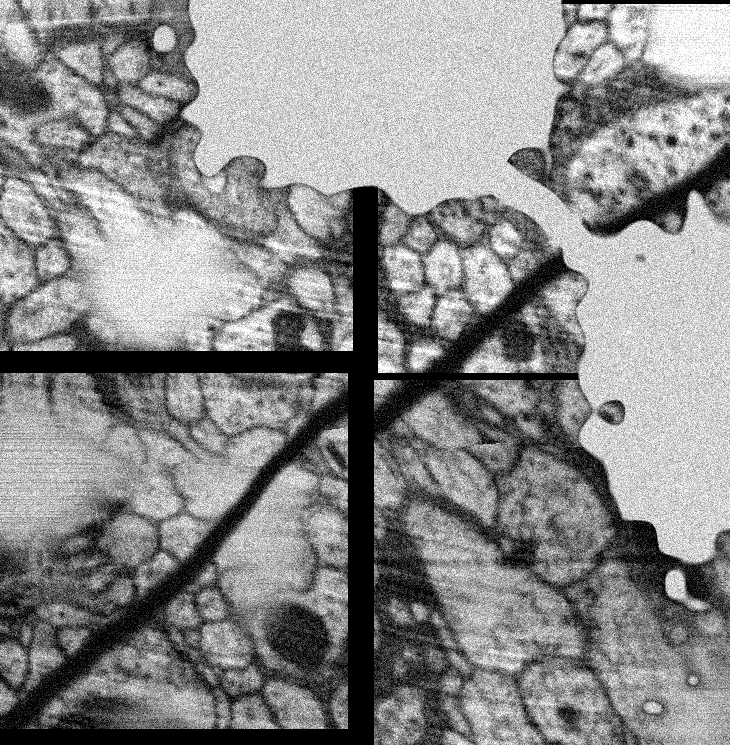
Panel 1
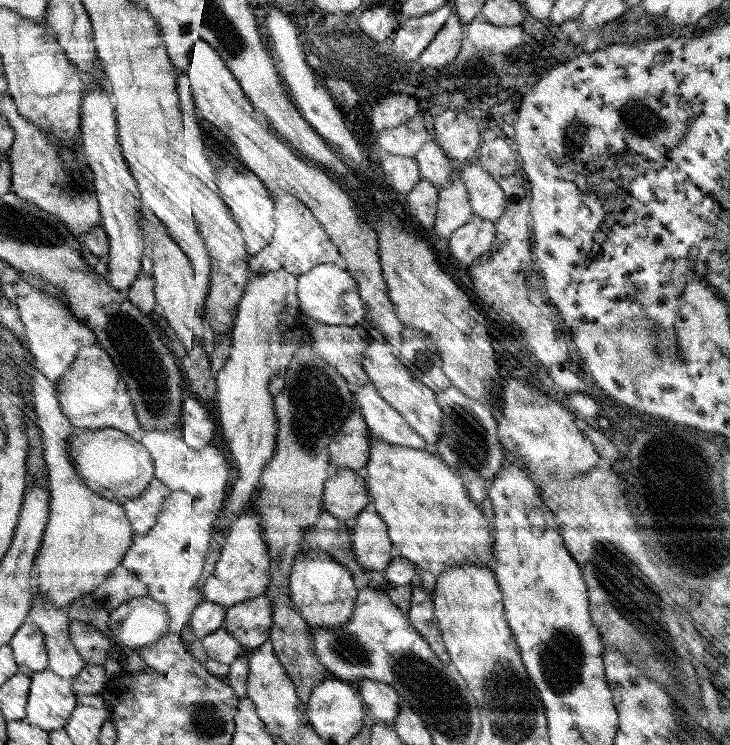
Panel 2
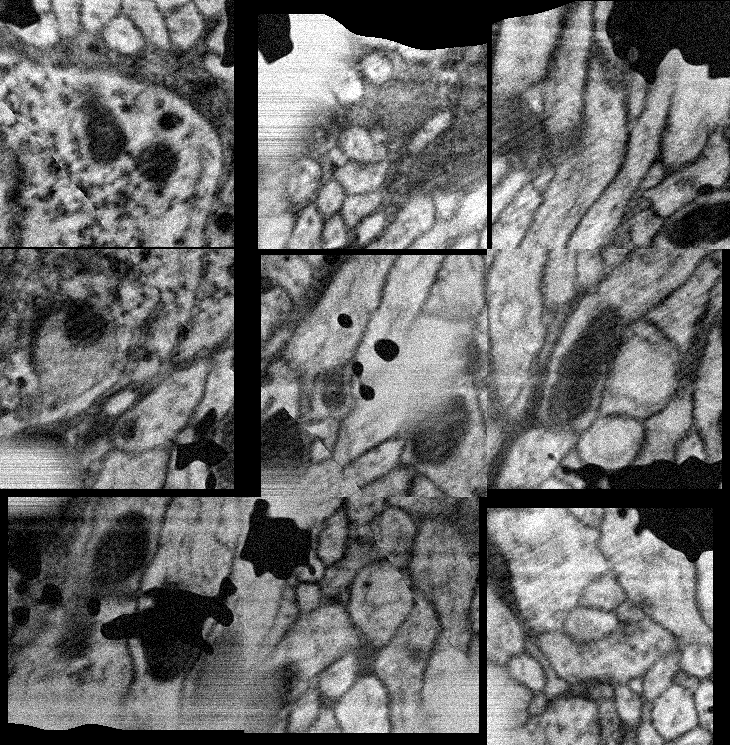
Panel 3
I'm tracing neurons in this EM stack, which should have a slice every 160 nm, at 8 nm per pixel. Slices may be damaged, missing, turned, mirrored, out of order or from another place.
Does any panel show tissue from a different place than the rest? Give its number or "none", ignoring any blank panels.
none

